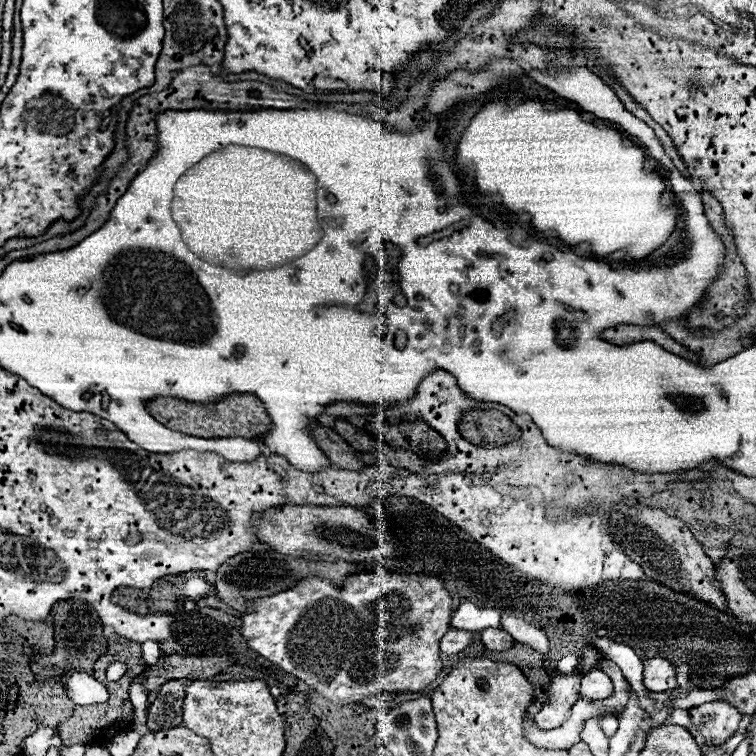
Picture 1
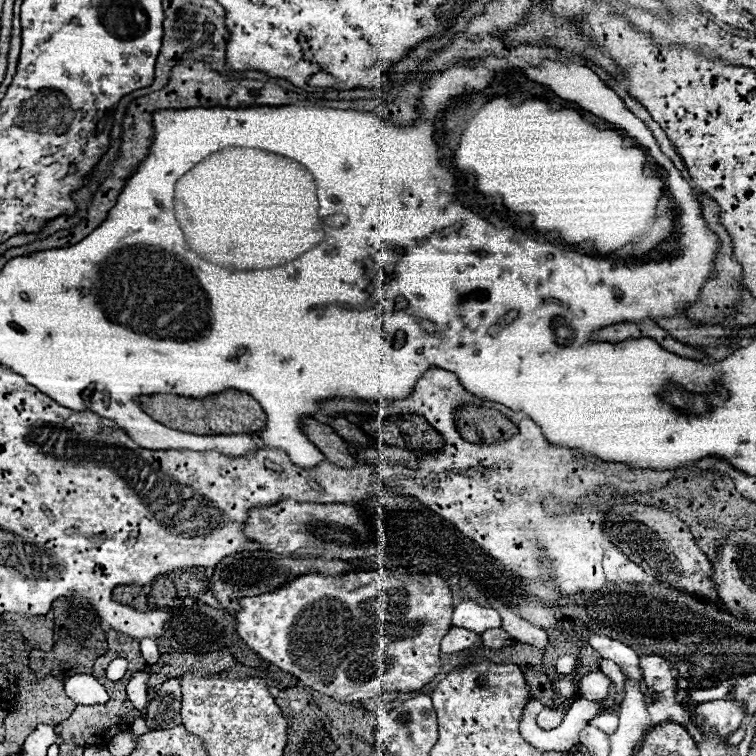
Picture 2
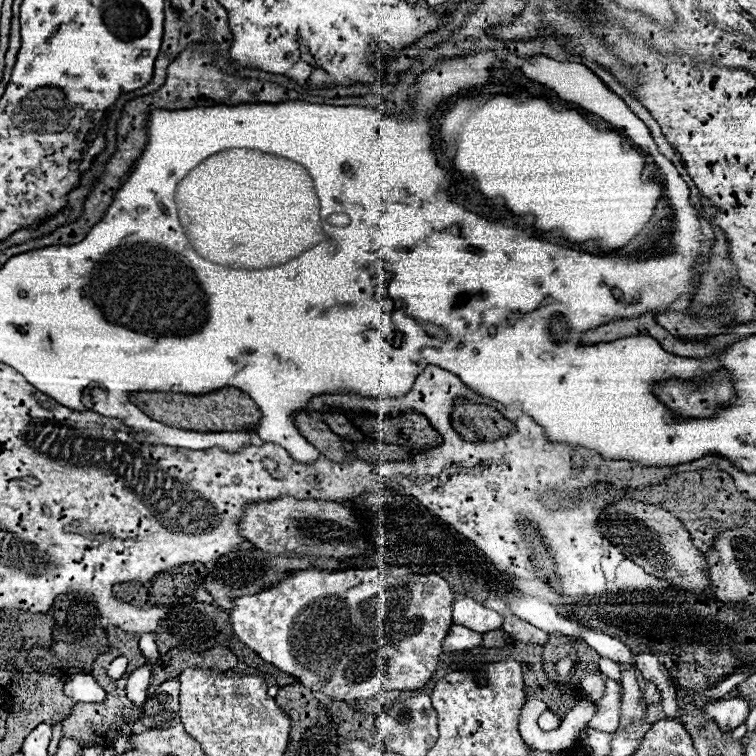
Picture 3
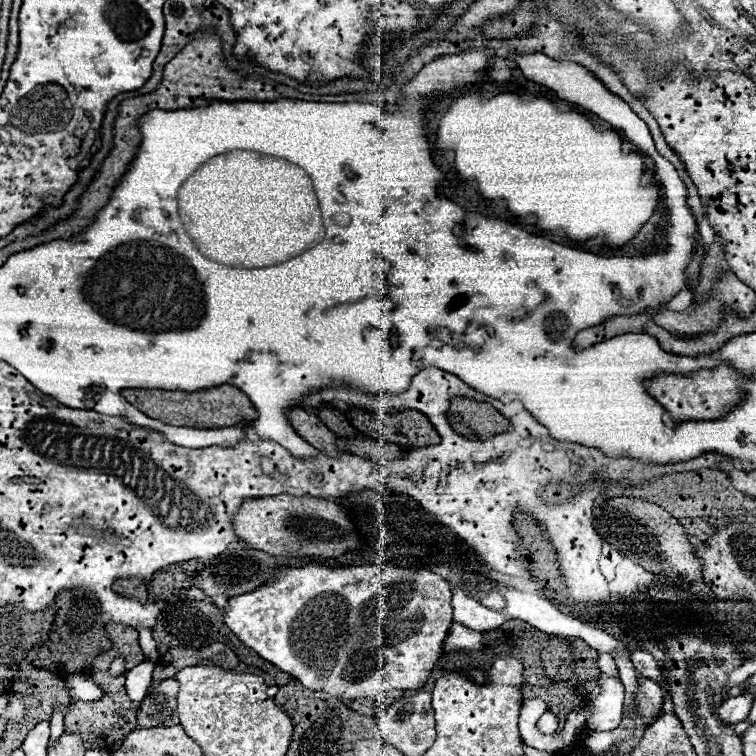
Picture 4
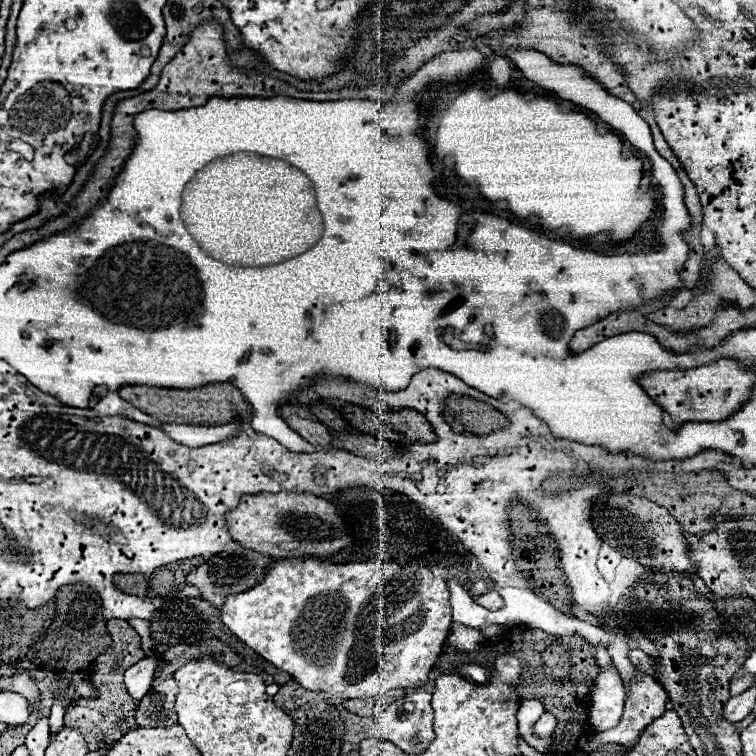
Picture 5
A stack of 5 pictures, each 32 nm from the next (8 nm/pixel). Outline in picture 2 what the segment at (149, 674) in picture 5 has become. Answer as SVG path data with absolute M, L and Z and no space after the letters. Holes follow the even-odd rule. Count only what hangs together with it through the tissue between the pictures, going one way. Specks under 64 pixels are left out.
M140 670L138 674L132 676L132 680L128 682L128 698L132 700L134 708L140 712L140 720L144 720L144 710L148 704L148 694L146 694L146 670Z

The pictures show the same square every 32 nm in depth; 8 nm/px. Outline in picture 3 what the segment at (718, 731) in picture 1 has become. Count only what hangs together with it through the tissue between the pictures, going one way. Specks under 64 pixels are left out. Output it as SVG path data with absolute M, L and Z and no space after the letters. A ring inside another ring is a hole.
M740 698L716 700L716 702L710 702L710 706L704 706L704 710L706 710L706 716L714 720L722 732L732 732L736 726L744 724L748 716L748 702Z

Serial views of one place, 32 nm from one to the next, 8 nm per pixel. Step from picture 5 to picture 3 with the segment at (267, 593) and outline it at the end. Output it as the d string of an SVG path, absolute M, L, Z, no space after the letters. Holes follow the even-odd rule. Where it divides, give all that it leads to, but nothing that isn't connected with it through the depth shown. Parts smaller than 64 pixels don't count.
M396 566L372 568L372 570L354 568L354 570L340 570L340 572L324 572L324 570L310 568L310 570L290 574L290 578L284 578L278 586L274 586L270 590L262 590L254 596L238 598L236 606L230 612L230 622L232 622L236 636L246 646L250 646L262 660L274 664L282 672L296 676L306 688L316 690L316 692L324 692L324 694L332 696L334 700L356 702L362 698L374 698L378 692L384 692L384 690L400 690L400 692L420 690L434 676L434 672L438 670L438 656L442 654L440 644L452 626L452 602L454 602L454 592L446 584L446 580L438 574L412 574L410 570L396 568Z

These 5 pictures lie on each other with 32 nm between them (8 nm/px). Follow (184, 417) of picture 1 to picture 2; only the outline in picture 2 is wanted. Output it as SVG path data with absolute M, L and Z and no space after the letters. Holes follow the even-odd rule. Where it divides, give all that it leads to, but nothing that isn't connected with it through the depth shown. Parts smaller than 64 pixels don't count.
M226 390L214 398L206 398L206 400L192 400L192 398L178 398L178 396L150 396L150 398L140 398L142 408L146 408L146 412L162 422L168 428L180 430L180 432L190 432L190 434L260 434L266 426L266 414L262 410L262 406L244 392L238 390Z

